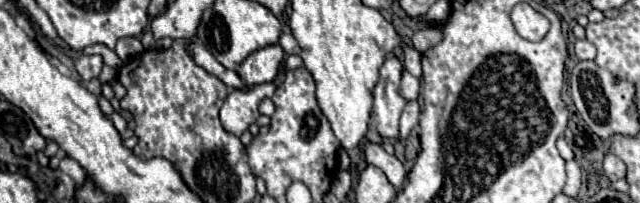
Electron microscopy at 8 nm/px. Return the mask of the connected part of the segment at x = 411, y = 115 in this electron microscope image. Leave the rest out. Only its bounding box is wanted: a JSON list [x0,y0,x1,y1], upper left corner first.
[399,100,419,142]

